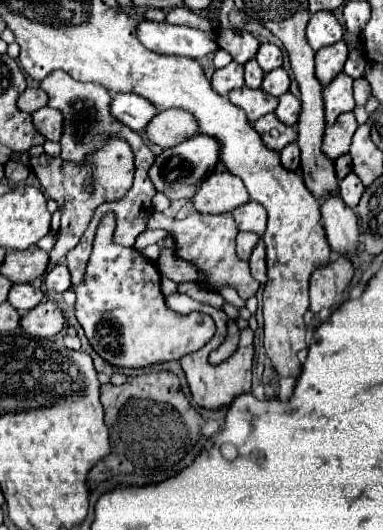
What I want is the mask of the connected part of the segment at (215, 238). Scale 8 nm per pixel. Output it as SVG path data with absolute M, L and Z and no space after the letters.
M154 211L154 213L150 214L150 218L148 218L146 228L148 230L160 228L170 230L170 234L176 240L176 254L178 254L178 258L184 258L184 260L192 262L194 266L198 266L208 276L210 286L214 290L218 290L224 284L230 284L230 286L234 286L238 290L238 294L240 294L242 300L246 300L246 298L250 298L250 296L256 294L258 282L250 276L248 262L242 262L236 256L234 238L238 234L238 228L236 228L236 222L232 220L230 214L212 216L212 214L198 214L198 212L194 212L188 218L177 220Z

